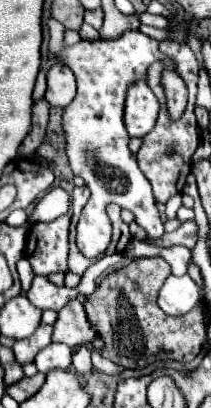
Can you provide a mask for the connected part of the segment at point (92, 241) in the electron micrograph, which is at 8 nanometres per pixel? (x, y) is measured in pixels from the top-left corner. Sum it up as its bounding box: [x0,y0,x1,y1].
[47,19,163,259]

